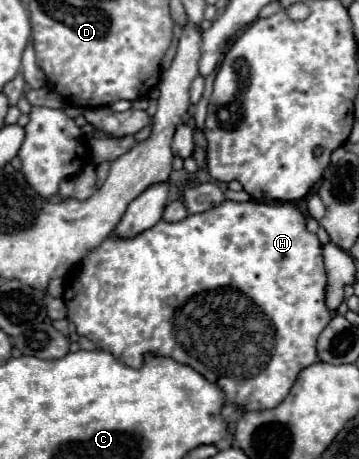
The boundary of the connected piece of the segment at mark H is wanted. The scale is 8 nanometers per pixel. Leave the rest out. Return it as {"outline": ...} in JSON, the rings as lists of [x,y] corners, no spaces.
{"outline":[[[224,201],[222,205],[208,209],[204,213],[188,215],[180,223],[158,221],[152,229],[132,239],[116,239],[114,235],[110,235],[74,271],[74,275],[66,285],[64,303],[68,307],[68,319],[72,319],[72,323],[76,325],[76,331],[88,337],[90,341],[94,341],[102,351],[112,353],[120,363],[136,369],[136,367],[142,367],[146,353],[152,353],[158,357],[170,357],[178,363],[184,363],[196,369],[202,377],[206,377],[210,383],[218,385],[224,391],[228,405],[236,403],[242,407],[240,409],[242,413],[248,413],[248,411],[266,411],[266,409],[278,407],[288,395],[288,391],[292,389],[292,383],[296,381],[298,373],[318,359],[318,353],[316,353],[318,335],[332,319],[330,311],[324,305],[324,297],[326,297],[326,271],[322,263],[322,243],[314,233],[306,229],[306,219],[296,205]]]}

